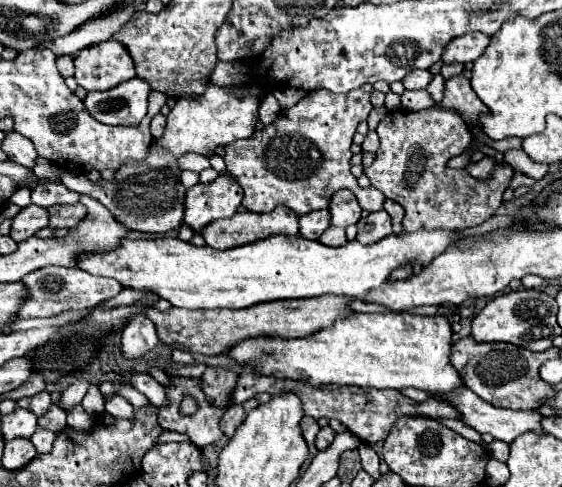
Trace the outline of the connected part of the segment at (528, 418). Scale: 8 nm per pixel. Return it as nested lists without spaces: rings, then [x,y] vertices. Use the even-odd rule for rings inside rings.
[[[467,387],[459,389],[457,393],[445,393],[445,397],[439,399],[449,401],[449,405],[455,405],[465,425],[473,427],[479,433],[489,433],[505,443],[511,443],[515,437],[523,435],[525,431],[533,431],[539,435],[545,433],[541,429],[543,417],[537,411],[511,411],[511,409],[493,407],[481,401]]]

